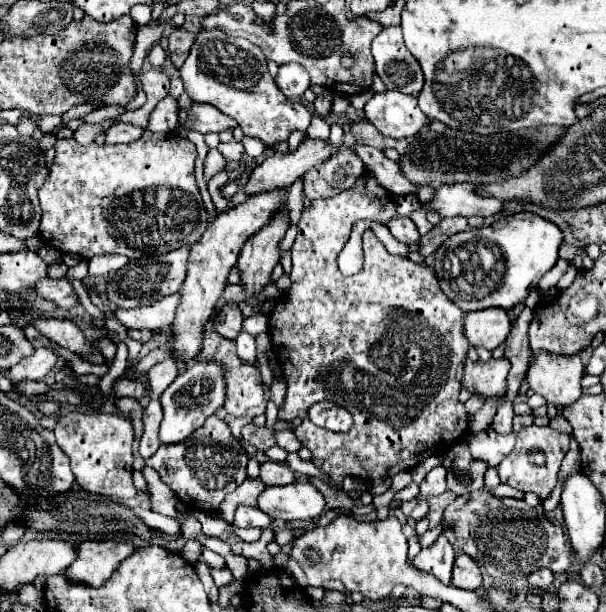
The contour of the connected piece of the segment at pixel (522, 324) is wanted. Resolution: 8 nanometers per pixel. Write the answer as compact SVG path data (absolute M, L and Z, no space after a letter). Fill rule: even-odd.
M523 308L523 312L515 320L515 324L505 340L505 358L511 362L511 370L507 376L507 395L509 395L510 401L514 401L517 397L519 386L527 372L527 364L531 360L529 338L527 338L527 328L529 328L531 320L533 320L533 310Z

